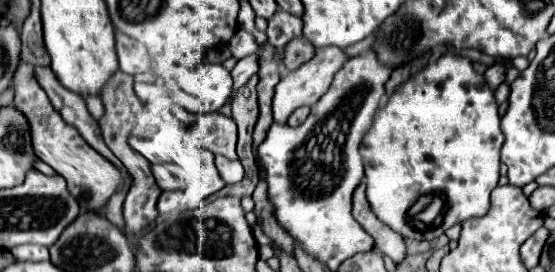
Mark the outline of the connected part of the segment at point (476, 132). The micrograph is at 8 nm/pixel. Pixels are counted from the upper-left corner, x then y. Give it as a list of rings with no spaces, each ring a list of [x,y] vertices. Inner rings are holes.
[[[444,53],[436,63],[424,67],[412,79],[402,83],[386,101],[386,105],[376,111],[376,119],[360,147],[364,159],[368,203],[374,215],[398,231],[402,237],[434,239],[452,225],[464,223],[470,217],[480,217],[488,211],[490,193],[498,185],[500,177],[500,147],[502,131],[492,89],[488,89],[484,77],[470,67],[470,61],[466,57]],[[436,191],[448,197],[448,209],[442,217],[442,223],[432,231],[418,231],[408,221],[408,209],[418,201],[420,195]]]

